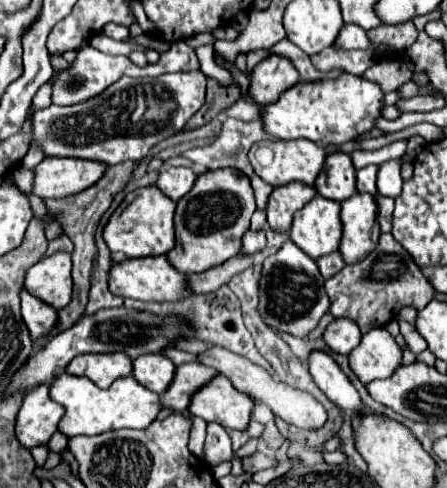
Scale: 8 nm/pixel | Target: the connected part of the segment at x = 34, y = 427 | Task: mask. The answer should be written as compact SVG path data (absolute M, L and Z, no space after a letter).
M40 385L26 393L16 417L16 437L22 447L34 449L44 445L54 435L64 409L50 401L48 385Z

